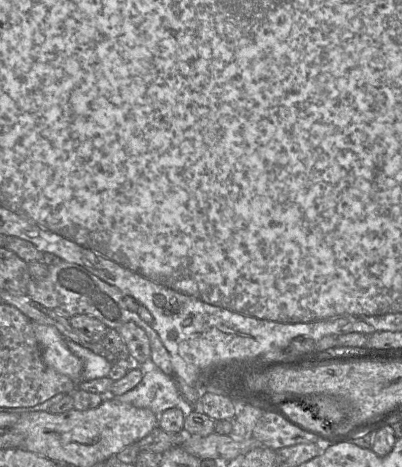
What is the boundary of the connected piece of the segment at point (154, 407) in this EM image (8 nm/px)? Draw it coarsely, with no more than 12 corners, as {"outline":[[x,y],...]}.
{"outline":[[152,363],[142,368],[136,387],[120,396],[105,395],[158,417],[184,408],[172,376]]}

